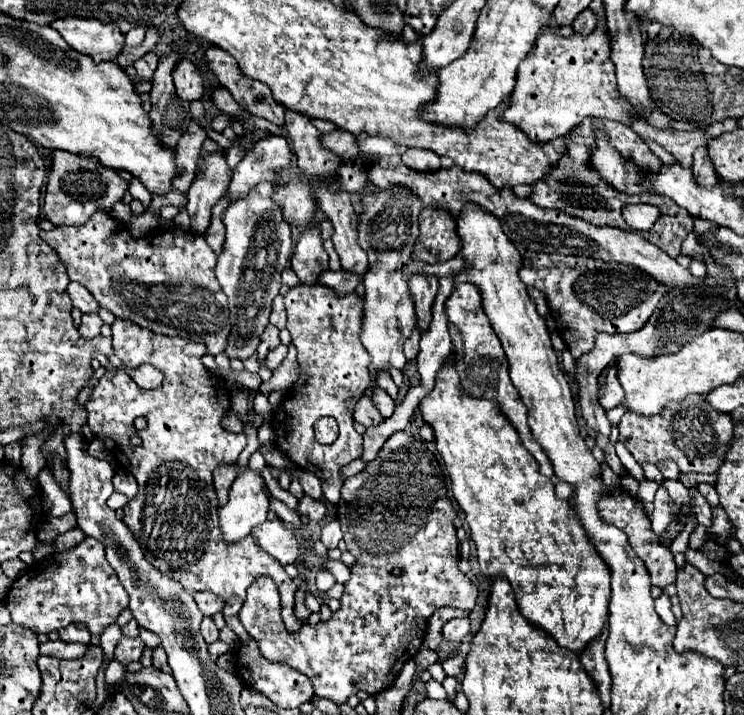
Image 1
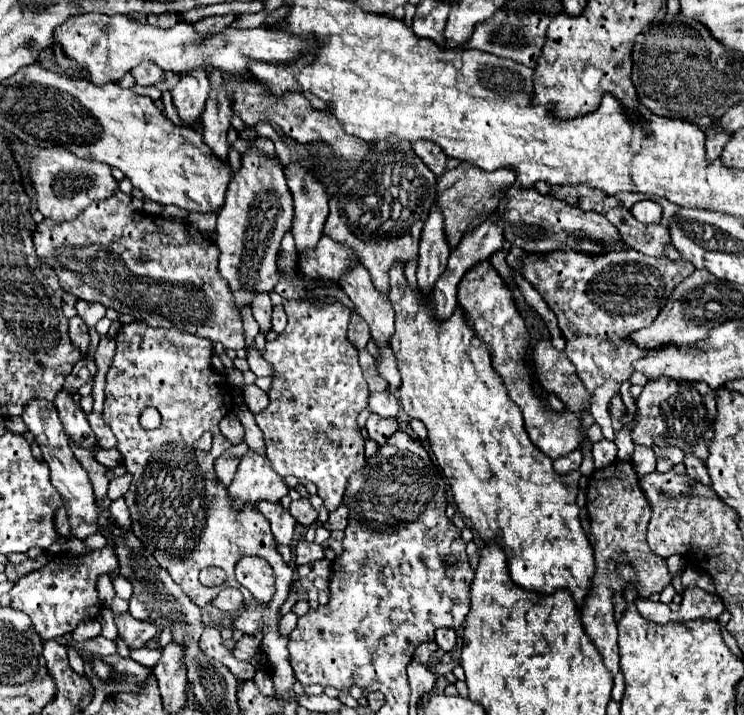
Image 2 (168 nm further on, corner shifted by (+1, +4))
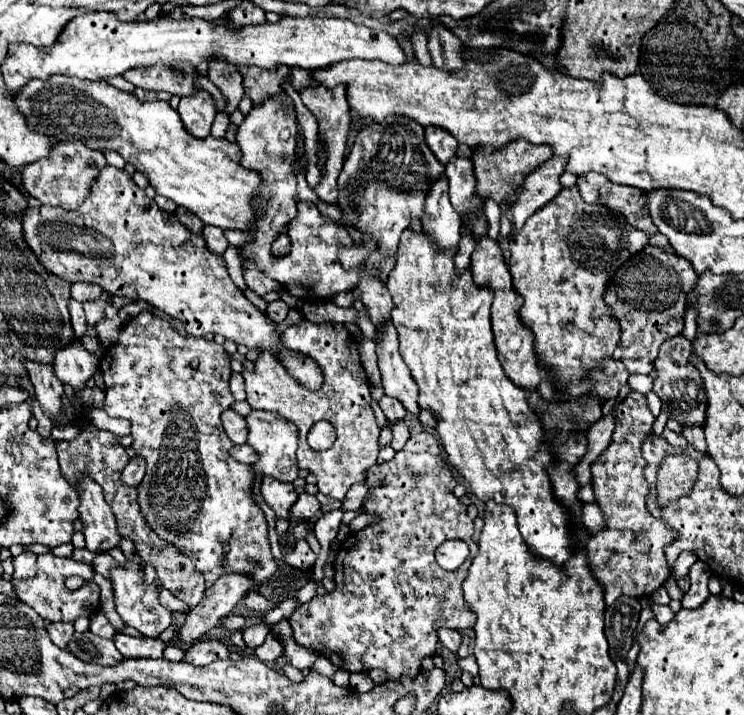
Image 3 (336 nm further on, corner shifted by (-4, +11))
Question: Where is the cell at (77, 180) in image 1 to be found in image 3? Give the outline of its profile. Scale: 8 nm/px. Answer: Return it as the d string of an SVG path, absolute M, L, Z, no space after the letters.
M59 142L49 158L39 160L35 164L29 164L23 168L21 172L21 182L25 186L25 190L37 198L41 204L49 204L49 206L61 206L65 210L75 210L83 204L83 200L89 194L89 188L93 184L93 180L99 174L99 168L103 168L105 156L97 150L87 148L81 142Z

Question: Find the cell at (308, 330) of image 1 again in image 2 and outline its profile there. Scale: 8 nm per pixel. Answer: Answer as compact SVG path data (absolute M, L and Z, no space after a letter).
M284 299L284 309L286 309L286 315L288 315L288 325L284 329L284 333L276 339L276 341L268 341L266 343L266 353L264 353L264 359L270 361L274 365L274 373L272 373L272 389L268 391L268 397L270 397L270 405L256 413L256 425L262 429L264 433L264 441L266 441L266 455L268 455L268 461L272 463L272 469L280 475L280 477L286 477L286 475L294 475L298 477L300 481L312 481L316 487L318 487L318 495L322 497L324 501L324 507L328 511L336 511L338 505L342 503L342 495L344 495L344 487L346 487L346 479L364 467L364 439L360 435L360 429L356 425L356 417L360 415L362 409L366 409L368 405L368 385L362 377L362 369L358 365L358 351L356 347L348 341L346 337L346 331L348 331L348 319L350 319L350 309L342 303L312 303L312 301L302 301L302 299Z

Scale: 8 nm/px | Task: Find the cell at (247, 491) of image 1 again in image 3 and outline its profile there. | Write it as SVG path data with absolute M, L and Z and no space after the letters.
M251 410L249 416L245 416L249 436L247 444L259 452L259 460L251 466L253 472L261 472L263 476L273 476L281 482L293 482L299 474L297 466L297 436L299 430L295 424L289 424L289 420L283 420L283 416L275 416L275 412L263 412L263 410Z

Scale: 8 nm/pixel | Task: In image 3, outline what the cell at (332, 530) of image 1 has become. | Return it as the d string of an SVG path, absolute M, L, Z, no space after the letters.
M365 482L351 486L349 492L347 492L347 496L345 496L345 500L343 500L341 508L343 510L357 510L357 508L361 508L363 500L367 498L367 492L369 492L369 488L367 488Z

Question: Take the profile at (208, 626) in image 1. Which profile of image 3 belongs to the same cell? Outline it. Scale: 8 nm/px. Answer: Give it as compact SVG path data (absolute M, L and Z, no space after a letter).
M201 640L195 642L183 656L183 662L195 664L195 666L207 666L215 660L225 660L229 658L229 650L227 646L223 646L217 640Z

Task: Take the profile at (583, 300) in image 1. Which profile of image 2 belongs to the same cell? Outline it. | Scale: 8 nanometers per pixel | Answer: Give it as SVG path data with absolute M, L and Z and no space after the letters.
M634 249L610 251L604 255L586 255L580 251L552 251L548 255L522 255L520 271L526 281L544 297L548 307L556 313L558 327L566 339L566 355L574 363L580 381L586 391L590 391L590 411L594 421L602 427L602 433L608 441L614 441L614 429L610 419L610 399L620 393L622 381L632 375L632 363L646 355L646 351L632 345L626 337L646 325L650 325L664 303L670 299L674 287L694 271L692 263L670 261L668 257L650 257Z

